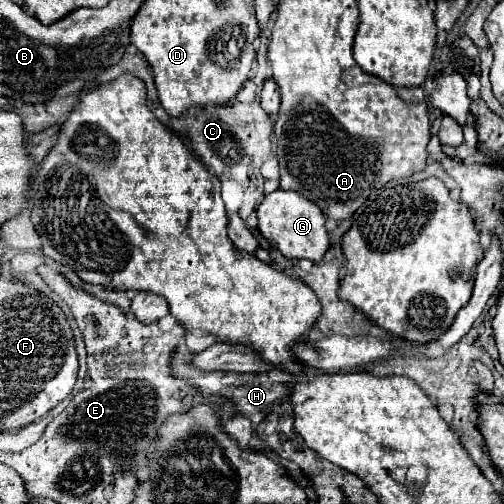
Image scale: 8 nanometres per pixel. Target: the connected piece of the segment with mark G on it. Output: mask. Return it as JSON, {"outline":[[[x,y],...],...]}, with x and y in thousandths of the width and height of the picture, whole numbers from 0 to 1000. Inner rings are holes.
{"outline":[[[548,377],[540,385],[528,385],[508,425],[512,425],[516,464],[567,512],[583,512],[583,516],[611,512],[631,524],[655,492],[655,468],[647,456],[647,425],[623,401],[615,401],[591,381]]]}

